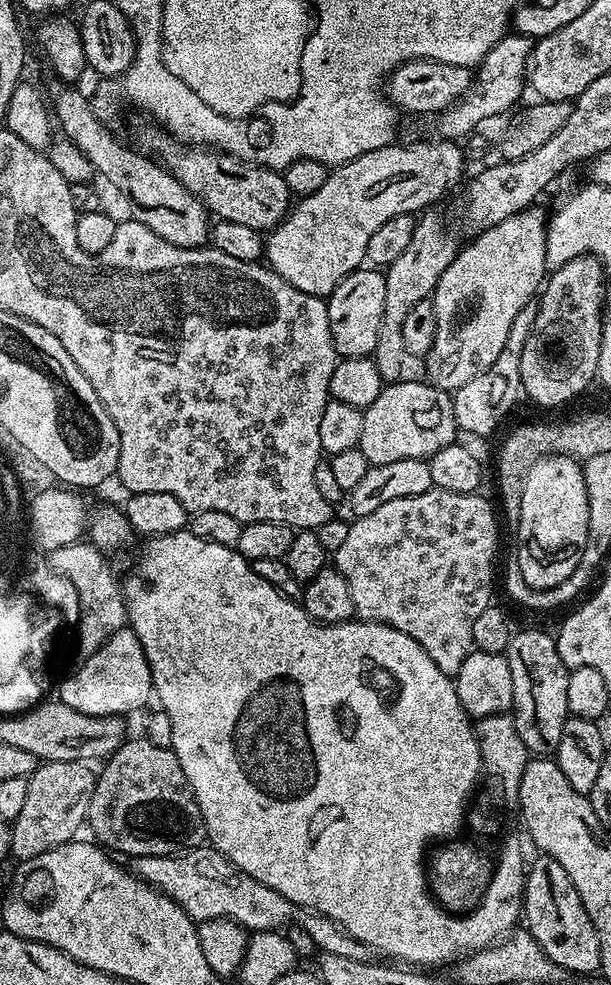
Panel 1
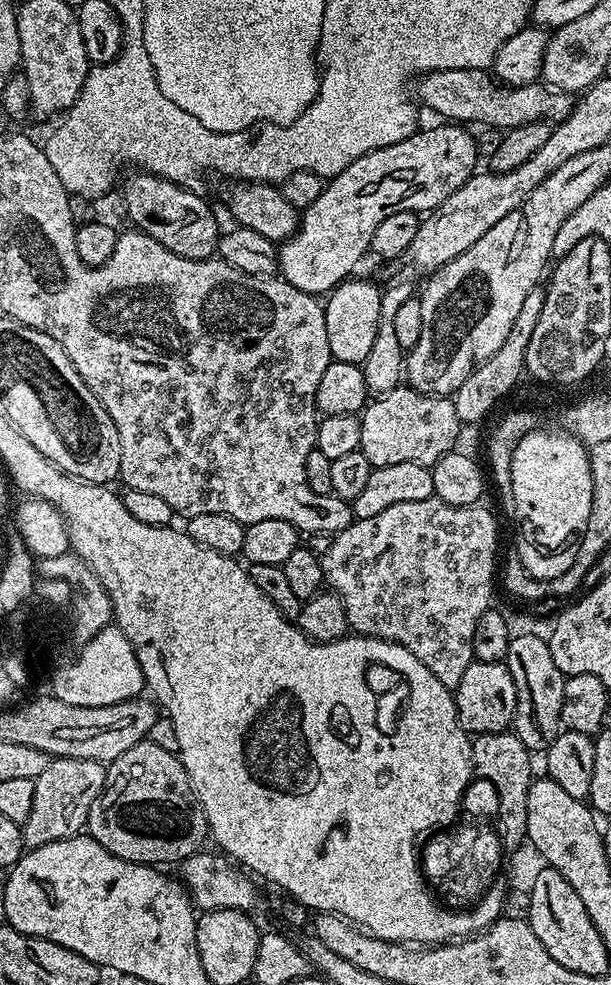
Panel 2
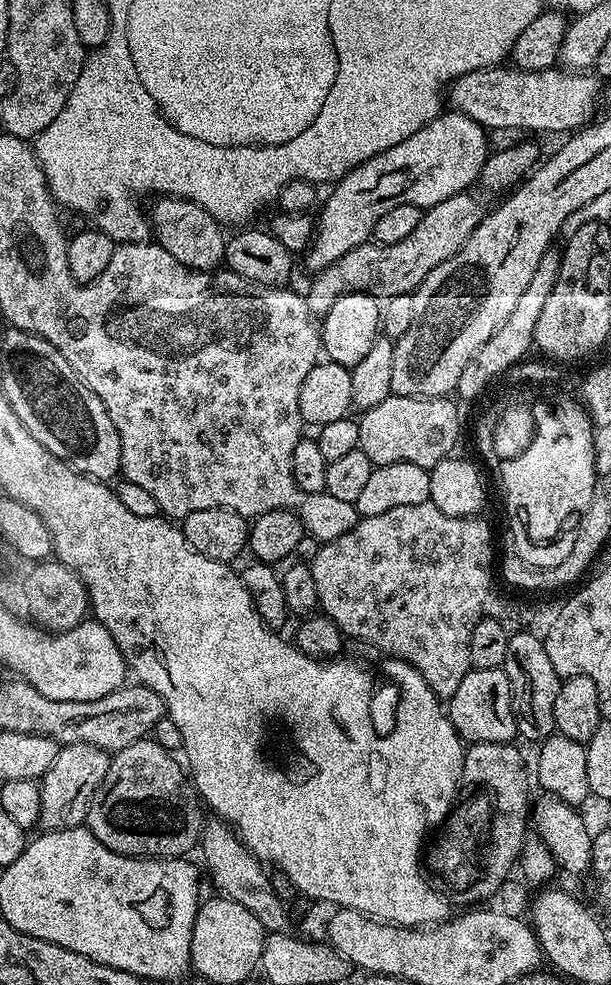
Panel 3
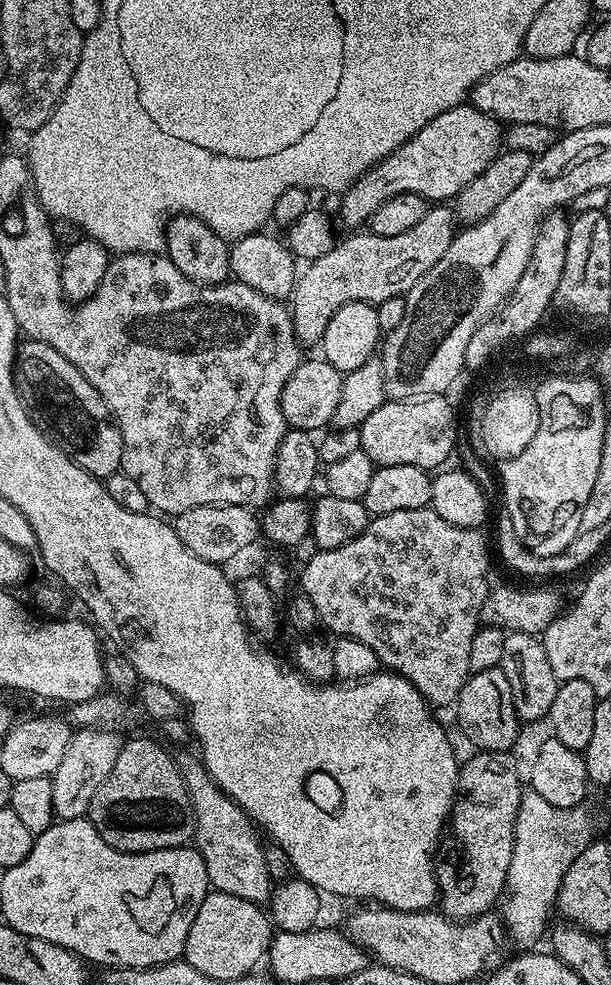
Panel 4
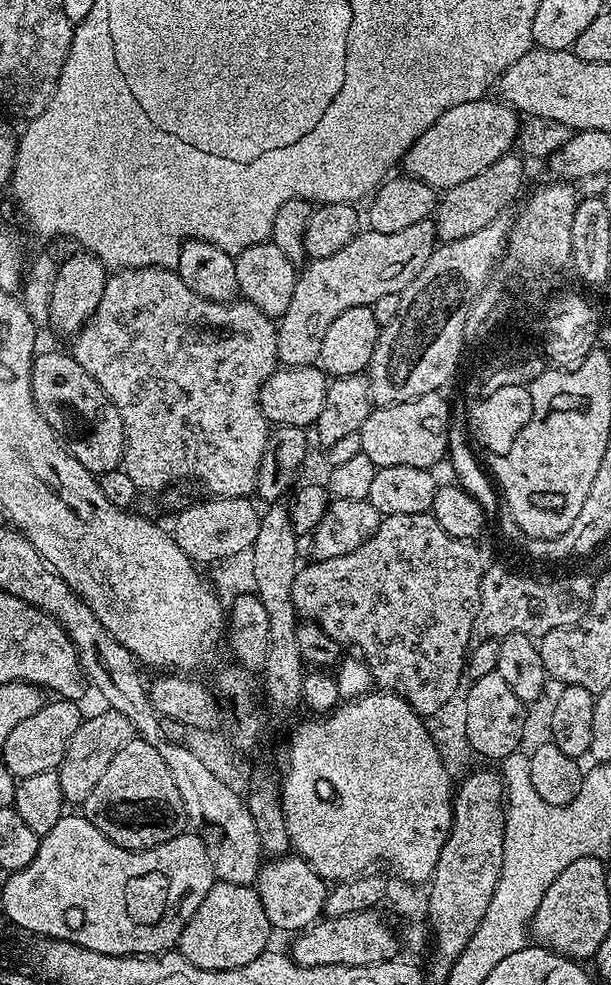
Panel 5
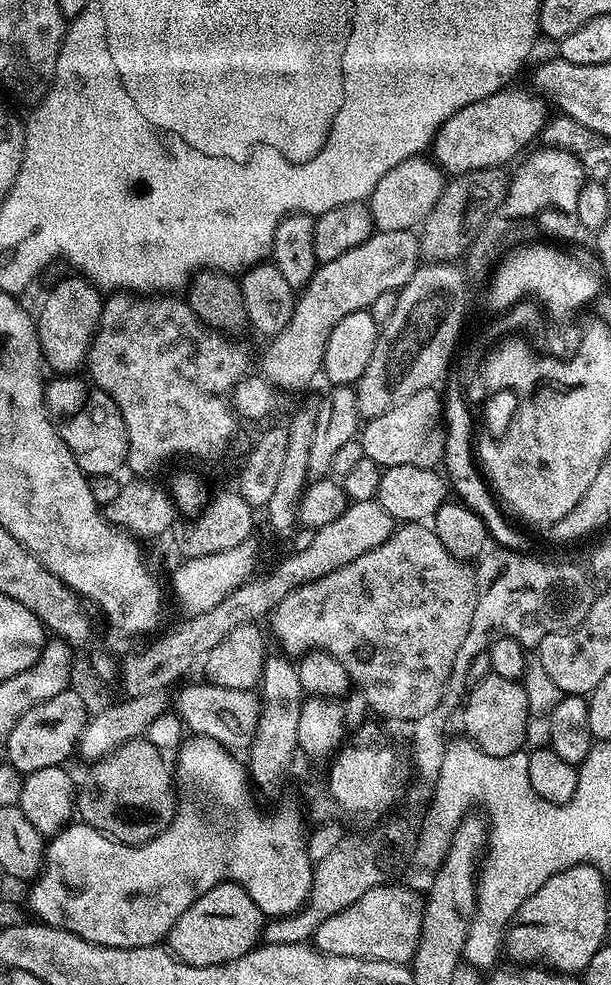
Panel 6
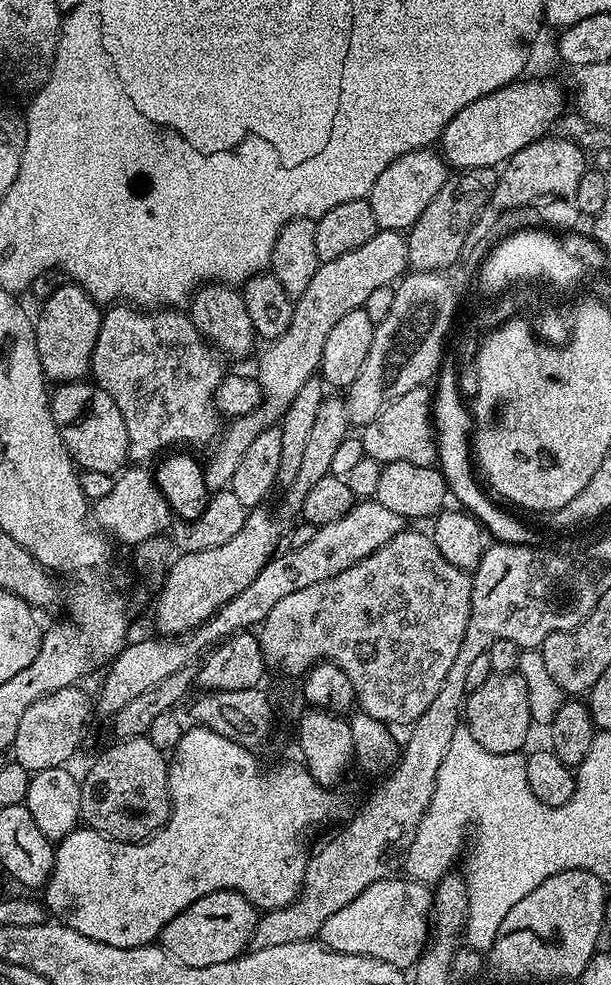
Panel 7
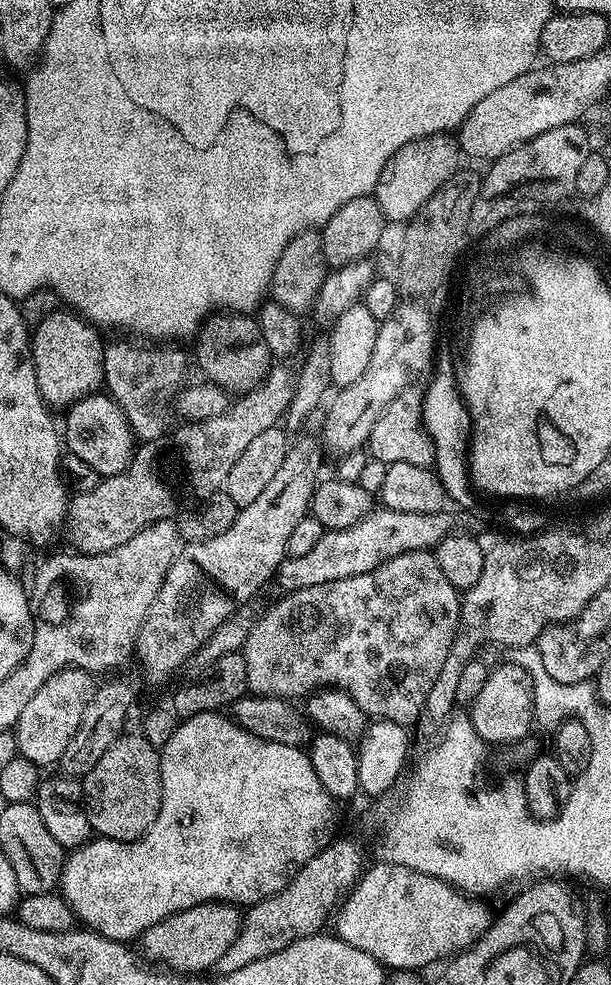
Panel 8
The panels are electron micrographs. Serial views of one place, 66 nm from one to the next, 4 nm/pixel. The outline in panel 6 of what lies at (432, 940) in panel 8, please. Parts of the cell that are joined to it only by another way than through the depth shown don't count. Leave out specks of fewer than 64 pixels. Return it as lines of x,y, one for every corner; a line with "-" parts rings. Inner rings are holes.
388,887
368,890
362,898
358,898
358,902
346,906
346,910
338,910
338,914
326,918
314,937
316,951
325,952
327,956
408,964
420,937
422,900
411,887

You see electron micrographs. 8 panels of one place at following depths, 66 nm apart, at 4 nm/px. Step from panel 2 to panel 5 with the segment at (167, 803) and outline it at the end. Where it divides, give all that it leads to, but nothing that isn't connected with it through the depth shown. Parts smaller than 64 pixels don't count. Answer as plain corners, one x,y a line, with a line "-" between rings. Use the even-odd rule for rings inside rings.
139,738
126,742
126,746
114,754
110,766
106,766
106,774
98,778
94,790
90,790
90,798
84,800
82,815
106,834
110,842
131,852
162,846
162,842
181,836
189,827
186,806
182,806
178,786
174,786
174,778
170,770
166,770
162,754

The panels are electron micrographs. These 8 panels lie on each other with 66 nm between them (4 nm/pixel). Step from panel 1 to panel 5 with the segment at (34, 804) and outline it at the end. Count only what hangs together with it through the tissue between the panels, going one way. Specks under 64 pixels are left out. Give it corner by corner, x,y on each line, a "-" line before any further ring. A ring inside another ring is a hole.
103,710
97,716
81,719
74,738
66,746
66,754
62,758
60,767
60,781
62,782
62,794
69,805
83,805
86,798
90,798
90,790
106,774
106,766
110,766
114,754
126,746
134,738
134,731
130,718
126,714
118,714
111,710

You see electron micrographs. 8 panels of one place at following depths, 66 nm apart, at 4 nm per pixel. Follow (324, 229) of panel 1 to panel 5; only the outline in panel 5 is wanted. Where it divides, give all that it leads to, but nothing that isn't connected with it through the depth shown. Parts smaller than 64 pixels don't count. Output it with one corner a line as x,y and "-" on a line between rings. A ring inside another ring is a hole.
485,98
474,102
462,102
462,106
454,106
438,118
430,126
430,130
423,132
410,146
402,161
403,167
423,184
429,184
437,190
447,190
458,186
458,182
466,182
466,178
474,178
474,174
482,174
486,166
494,166
498,158
509,155
513,151
520,135
518,114
513,108
496,98

